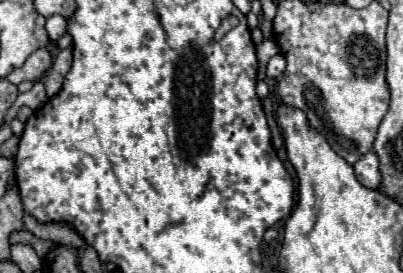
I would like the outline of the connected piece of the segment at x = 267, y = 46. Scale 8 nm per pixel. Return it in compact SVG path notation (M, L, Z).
M266 39L266 41L262 41L256 47L256 55L258 55L258 63L260 63L258 65L258 79L264 79L266 77L266 63L276 53L280 53L280 49L278 49L278 43L274 39Z

